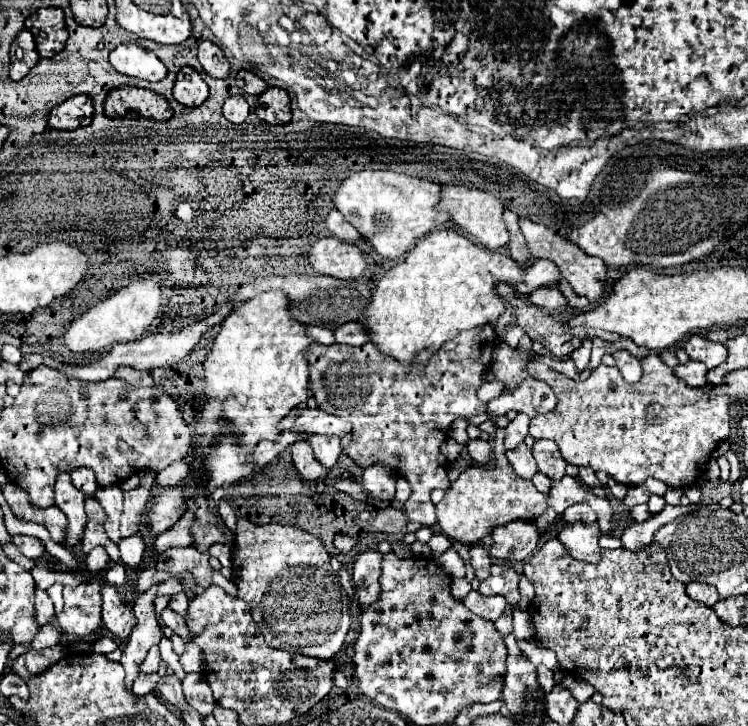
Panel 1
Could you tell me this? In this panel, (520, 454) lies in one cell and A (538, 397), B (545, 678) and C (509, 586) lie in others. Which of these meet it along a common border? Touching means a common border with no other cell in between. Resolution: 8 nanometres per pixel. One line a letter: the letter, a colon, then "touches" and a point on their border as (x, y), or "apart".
A: apart
B: apart
C: apart

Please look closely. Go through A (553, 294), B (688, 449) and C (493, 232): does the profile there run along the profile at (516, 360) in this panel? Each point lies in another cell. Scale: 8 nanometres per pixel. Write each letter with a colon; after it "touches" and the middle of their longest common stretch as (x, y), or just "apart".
A: apart
B: touches (526, 368)
C: apart

